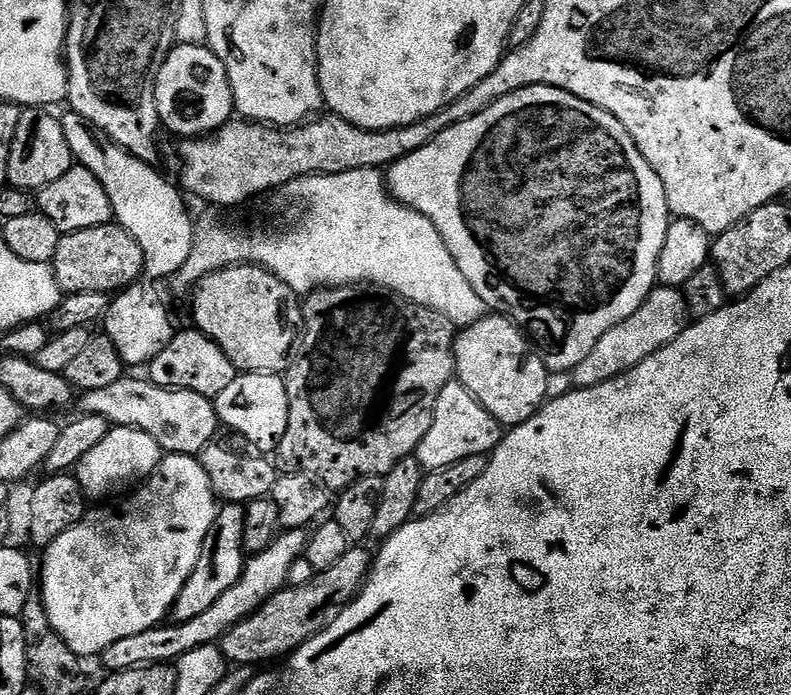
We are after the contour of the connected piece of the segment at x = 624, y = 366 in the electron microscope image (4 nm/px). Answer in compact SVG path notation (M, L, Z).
M663 286L653 288L646 302L642 302L642 306L638 306L638 310L630 314L630 318L606 330L606 334L598 338L594 350L590 350L590 354L586 354L586 358L582 358L582 362L578 362L578 366L572 369L573 385L577 388L593 388L602 382L625 376L630 370L634 370L634 366L650 358L650 354L674 342L674 338L678 338L678 334L682 334L689 323L688 307L681 289Z

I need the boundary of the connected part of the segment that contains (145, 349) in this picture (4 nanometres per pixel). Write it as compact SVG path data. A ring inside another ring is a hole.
M141 278L123 292L117 293L108 305L102 321L103 331L114 342L127 367L150 364L175 336L176 326L173 326L162 294L157 288L155 281Z

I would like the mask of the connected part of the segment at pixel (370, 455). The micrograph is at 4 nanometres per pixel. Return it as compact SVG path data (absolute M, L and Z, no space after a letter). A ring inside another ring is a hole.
M360 286L318 288L303 297L302 307L304 310L302 331L284 376L286 394L290 402L290 418L286 422L286 434L282 434L282 442L276 447L274 463L283 474L312 476L315 480L321 480L330 490L348 488L355 480L361 480L364 476L382 478L390 470L394 470L394 466L398 466L402 458L413 455L422 438L426 438L426 430L430 430L430 422L434 422L434 406L438 406L438 394L442 394L442 386L449 384L456 375L454 346L458 329L450 322L450 318L446 318L446 314L438 314L438 310L418 306L387 290L365 290Z

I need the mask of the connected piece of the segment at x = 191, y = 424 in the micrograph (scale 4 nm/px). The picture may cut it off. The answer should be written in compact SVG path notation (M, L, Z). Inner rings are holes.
M125 378L114 382L110 386L102 386L102 390L90 390L79 397L78 408L79 404L79 411L83 415L101 416L108 420L109 425L118 428L137 428L146 434L150 434L150 438L154 438L154 442L158 442L160 449L168 454L199 457L200 451L207 444L213 443L217 439L216 428L218 429L218 421L216 419L216 406L209 397L202 394L194 394L190 390L163 388L153 384L147 378L141 378L141 380Z

